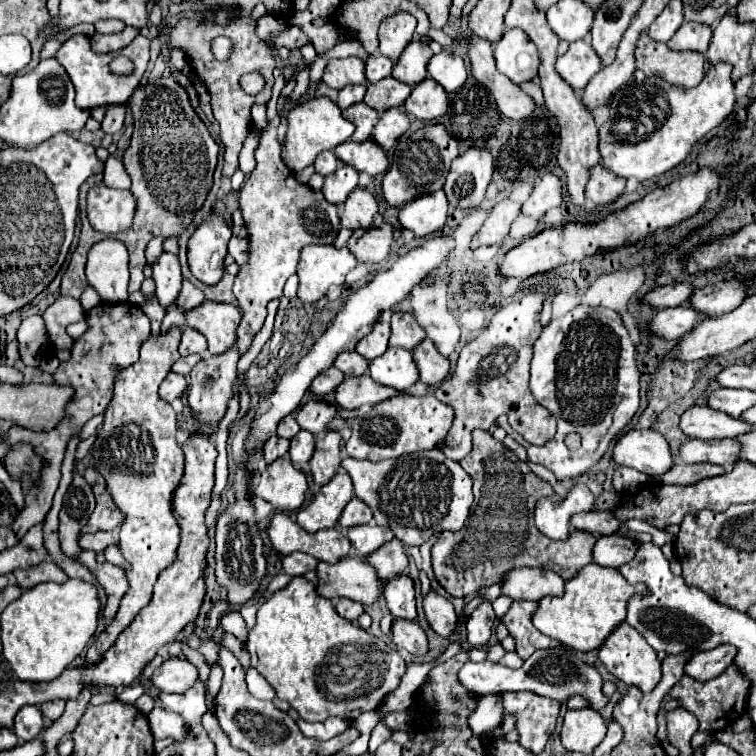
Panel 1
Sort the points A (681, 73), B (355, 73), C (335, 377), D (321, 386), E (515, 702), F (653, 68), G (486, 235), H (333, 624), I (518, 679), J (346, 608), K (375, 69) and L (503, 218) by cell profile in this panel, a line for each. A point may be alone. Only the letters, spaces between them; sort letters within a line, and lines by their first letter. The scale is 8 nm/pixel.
A F
B
C D
E
G L
H
I
J
K

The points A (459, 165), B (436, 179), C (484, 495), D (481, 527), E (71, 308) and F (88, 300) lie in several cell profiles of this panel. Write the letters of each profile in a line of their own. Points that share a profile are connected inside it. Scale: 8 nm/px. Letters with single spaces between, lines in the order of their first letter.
A
B
C D
E
F

